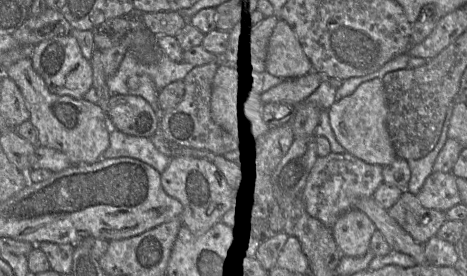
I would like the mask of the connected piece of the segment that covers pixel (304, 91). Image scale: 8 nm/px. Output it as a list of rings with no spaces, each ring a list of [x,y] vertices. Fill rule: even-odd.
[[[312,70],[296,78],[284,79],[280,84],[262,93],[263,103],[287,102],[298,105],[313,94],[323,81],[324,76]]]

